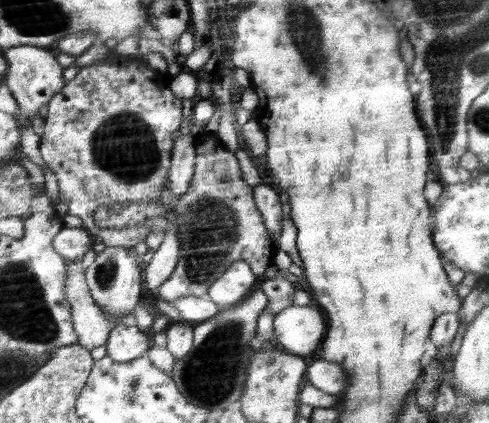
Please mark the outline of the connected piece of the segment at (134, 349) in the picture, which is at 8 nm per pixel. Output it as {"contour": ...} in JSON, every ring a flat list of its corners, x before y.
{"contour":[[122,324,112,331,107,348,108,354,118,362,130,362,148,354,153,345,151,332]]}

